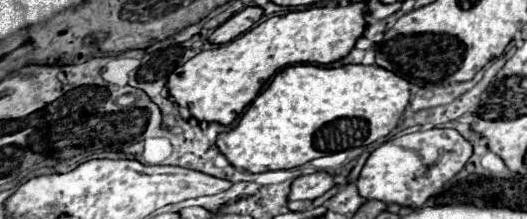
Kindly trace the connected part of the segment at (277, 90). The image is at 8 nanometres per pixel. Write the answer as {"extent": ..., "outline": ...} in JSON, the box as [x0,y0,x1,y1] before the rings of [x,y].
{"extent":[217,64,409,172],"outline":[[[295,64],[279,70],[273,76],[269,86],[249,104],[233,130],[221,132],[217,136],[217,148],[235,168],[249,172],[297,168],[311,162],[313,158],[339,152],[345,152],[347,162],[357,158],[375,140],[389,136],[389,132],[399,124],[407,104],[409,82],[381,66],[347,64],[339,68],[329,68],[315,64]]]}

